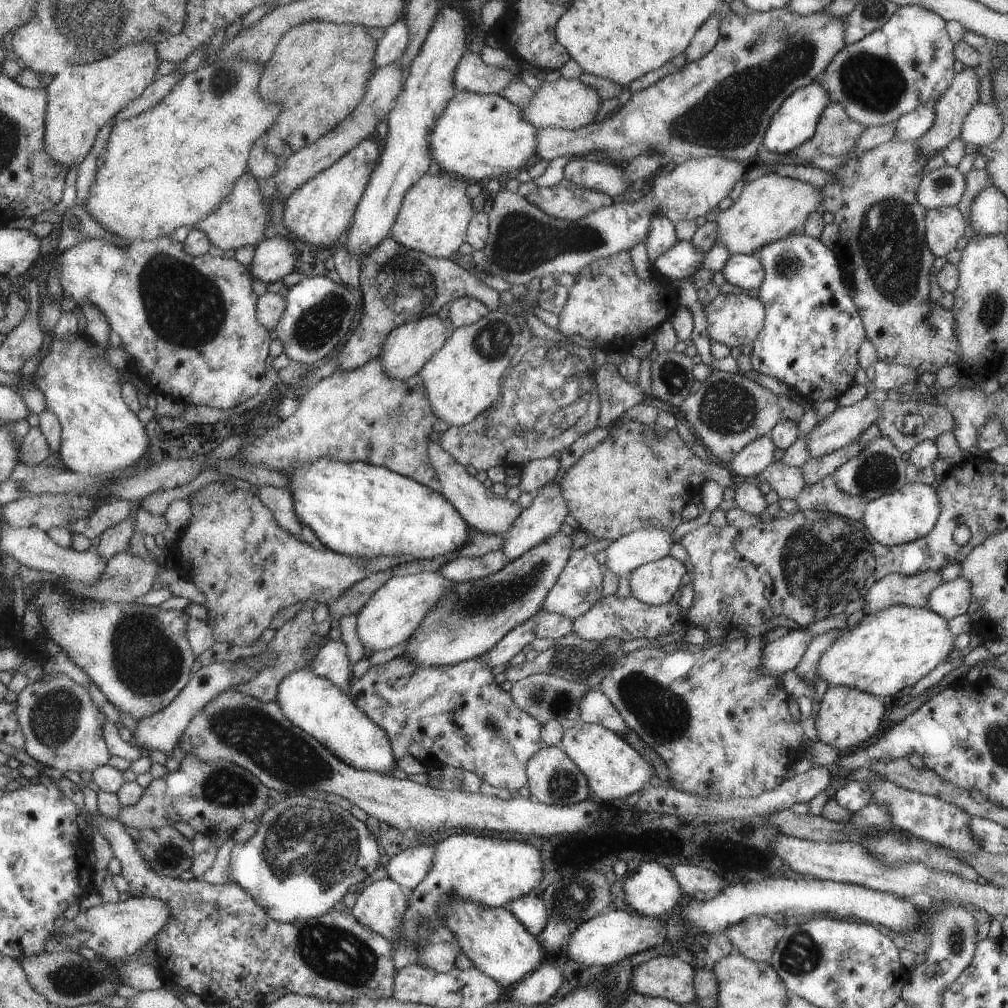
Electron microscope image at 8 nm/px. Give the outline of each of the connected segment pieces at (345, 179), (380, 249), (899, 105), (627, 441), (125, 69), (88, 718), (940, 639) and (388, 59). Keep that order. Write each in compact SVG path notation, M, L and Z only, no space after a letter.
M364 139L349 153L343 154L334 165L321 170L283 200L283 227L307 246L329 246L330 249L344 236L354 217L359 196L368 186L369 174L377 164L379 148L375 142Z
M387 236L359 262L359 289L363 296L363 309L359 323L344 346L330 360L337 362L339 371L351 371L366 365L383 350L385 338L400 325L435 315L443 305L460 297L481 302L489 312L497 310L499 296L495 290L477 280L455 261L432 258L395 243Z
M902 5L899 6L885 24L873 30L870 34L867 34L864 38L861 38L855 43L845 44L839 53L833 58L830 64L821 72L816 78L815 82L821 83L825 90L829 92L829 104L836 103L838 106L845 108L845 112L849 118L854 122L862 124L863 127L879 127L888 123L897 121L905 114L911 113L916 107L923 105L927 102L937 101L951 85L951 78L953 78L953 62L955 62L955 56L953 56L953 44L949 38L949 32L946 30L946 21L941 16L935 14L934 11L926 10L925 7L916 5Z
M628 420L615 423L608 431L608 434L598 444L595 444L595 446L589 450L584 451L583 454L580 455L580 458L577 459L562 476L556 479L556 483L559 488L561 488L561 496L563 500L565 500L568 514L575 520L575 522L577 522L577 526L580 530L583 530L589 535L592 534L597 539L615 541L617 538L630 534L636 529L661 529L664 527L664 530L673 531L675 527L681 523L681 508L693 498L693 494L697 492L697 488L701 486L703 480L711 480L711 482L719 485L723 489L727 487L727 484L732 484L731 480L727 482L727 468L725 468L725 465L715 463L713 459L709 462L704 462L697 458L697 456L691 452L690 448L685 446L685 442L681 440L675 429L666 431L663 438L657 438L653 425L645 425L644 423Z
M148 41L139 42L133 45L126 45L111 57L85 64L72 65L61 73L53 76L51 85L45 89L50 102L47 104L45 146L47 155L50 155L54 162L61 163L65 169L73 164L78 164L75 179L75 195L78 204L85 206L91 187L91 148L95 144L95 138L99 130L112 121L119 112L123 111L135 98L138 98L144 89L150 85L157 68L157 48Z
M51 674L49 680L30 683L16 701L19 725L25 734L25 751L47 767L61 772L94 773L111 760L105 739L107 716L95 706L89 688L64 674Z
M892 605L877 613L864 613L860 622L853 627L837 631L836 640L819 656L814 674L828 687L845 686L876 696L893 696L901 688L915 685L951 652L953 636L947 630L947 622L927 607L914 608L906 605Z
M404 20L385 27L383 36L379 38L378 46L374 50L373 71L397 62L407 44L408 31L406 30Z

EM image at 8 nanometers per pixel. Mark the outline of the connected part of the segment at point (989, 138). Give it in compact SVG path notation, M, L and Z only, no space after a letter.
M975 104L962 123L958 138L965 144L983 147L999 138L1003 130L1003 118L991 104Z

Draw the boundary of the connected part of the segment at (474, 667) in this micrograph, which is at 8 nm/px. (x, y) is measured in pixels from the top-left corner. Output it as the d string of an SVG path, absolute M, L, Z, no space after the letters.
M403 654L385 664L371 666L360 678L351 679L349 694L354 706L386 732L396 762L405 756L421 764L433 758L446 766L471 772L491 787L513 792L526 783L526 763L543 748L541 724L515 707L508 692L499 690L489 668L483 668L481 658L423 669L414 668L410 658L405 659Z

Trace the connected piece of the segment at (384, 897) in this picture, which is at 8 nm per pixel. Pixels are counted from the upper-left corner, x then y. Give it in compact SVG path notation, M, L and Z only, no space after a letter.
M384 875L377 876L356 894L355 904L351 908L351 915L373 933L382 935L387 941L394 946L393 962L394 970L397 972L403 969L408 963L411 963L413 952L406 943L403 943L398 936L400 919L406 908L406 900L401 893L401 886L392 882Z

